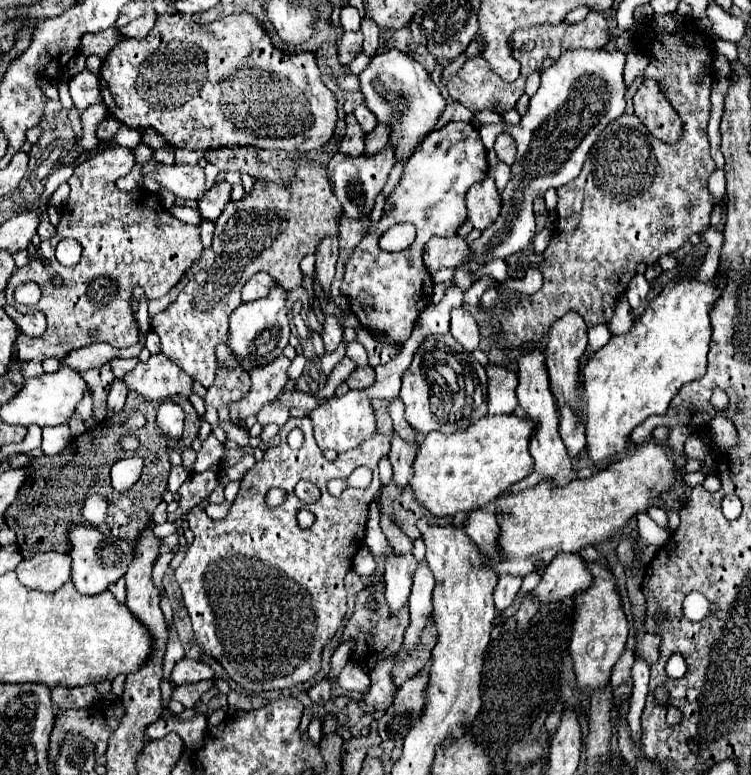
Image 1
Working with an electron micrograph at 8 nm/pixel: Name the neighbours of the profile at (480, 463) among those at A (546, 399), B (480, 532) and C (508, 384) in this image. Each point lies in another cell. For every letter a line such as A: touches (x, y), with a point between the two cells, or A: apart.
A: touches (529, 452)
B: touches (475, 509)
C: touches (499, 414)

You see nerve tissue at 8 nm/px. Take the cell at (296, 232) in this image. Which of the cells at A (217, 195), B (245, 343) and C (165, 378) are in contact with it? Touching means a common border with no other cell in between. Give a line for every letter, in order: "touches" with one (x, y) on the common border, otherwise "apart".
A: touches (223, 210)
B: touches (229, 321)
C: touches (177, 365)

